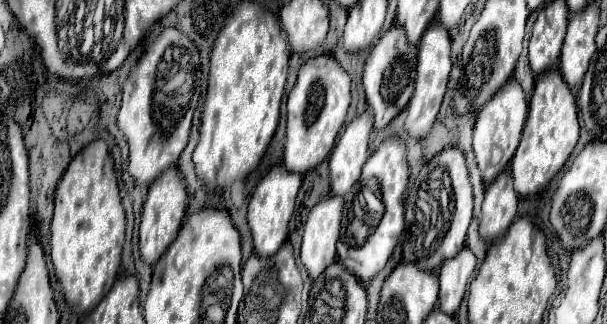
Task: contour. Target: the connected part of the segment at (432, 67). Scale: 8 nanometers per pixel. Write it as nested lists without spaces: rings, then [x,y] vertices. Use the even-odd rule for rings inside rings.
[[[434,21],[424,31],[424,35],[422,35],[422,39],[418,43],[416,87],[414,87],[414,95],[412,95],[410,103],[408,103],[408,117],[406,117],[406,123],[404,123],[404,129],[408,131],[410,137],[422,139],[422,137],[426,137],[430,133],[430,129],[432,129],[432,125],[436,121],[436,115],[438,115],[438,109],[440,109],[440,103],[442,103],[446,85],[448,85],[450,69],[452,69],[450,37],[448,37],[448,31],[438,21]]]

